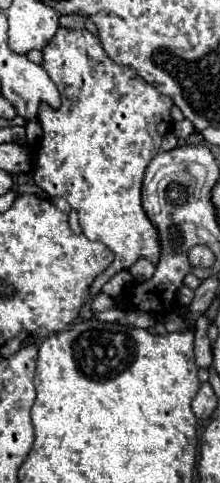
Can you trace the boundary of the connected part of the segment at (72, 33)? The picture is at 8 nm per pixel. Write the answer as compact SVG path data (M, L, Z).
M60 27L54 39L42 49L44 63L42 67L56 83L60 95L72 103L70 111L64 117L56 117L56 111L48 105L40 107L40 125L42 125L42 141L38 143L38 161L34 167L34 183L44 189L50 197L64 197L70 207L78 211L82 233L90 241L100 241L108 249L114 251L112 265L96 277L90 287L90 293L96 295L102 285L118 271L130 269L138 259L150 259L150 263L158 265L160 259L160 243L158 243L158 229L148 219L140 191L142 191L142 177L152 161L152 157L160 151L162 137L170 131L170 109L172 99L158 93L152 85L140 79L130 67L116 65L102 49L100 41L84 31L64 29Z

